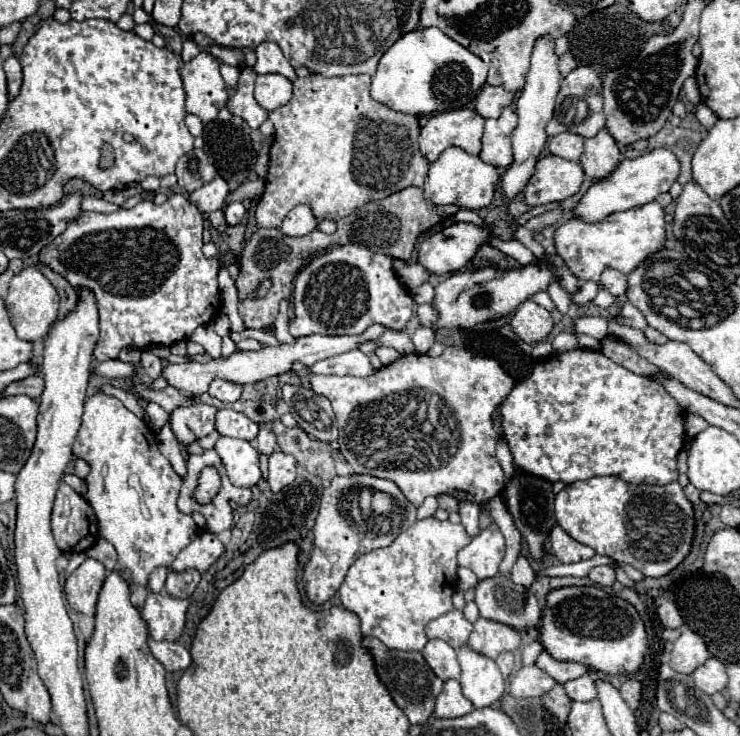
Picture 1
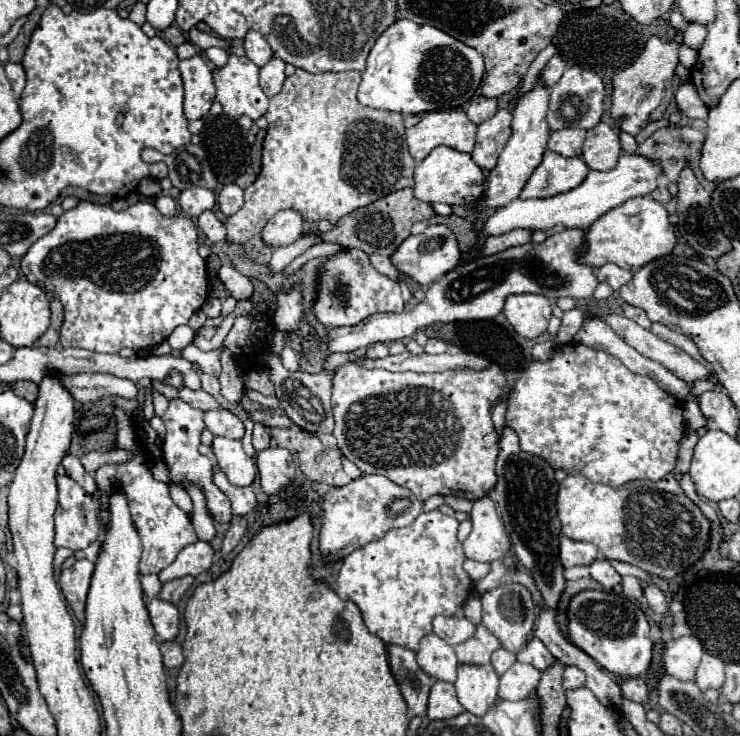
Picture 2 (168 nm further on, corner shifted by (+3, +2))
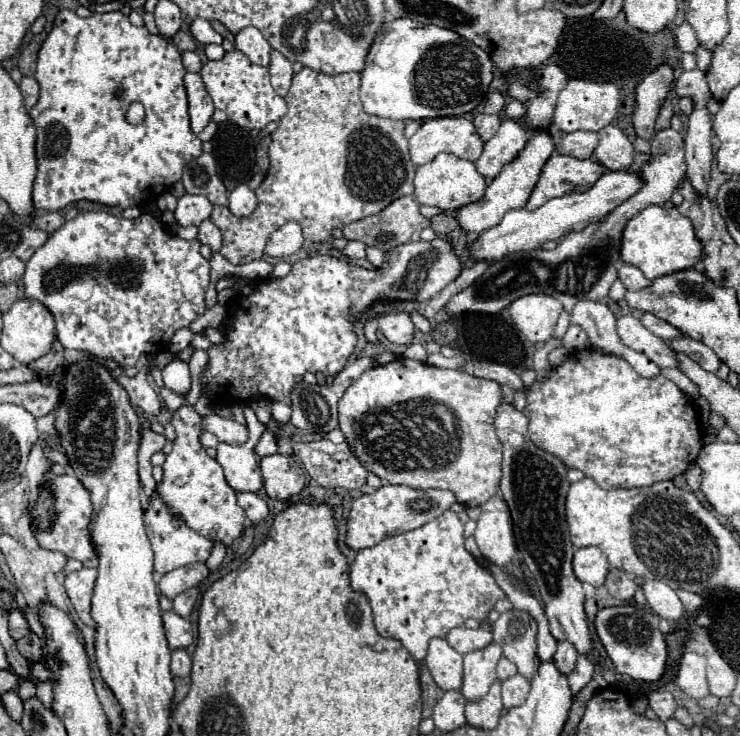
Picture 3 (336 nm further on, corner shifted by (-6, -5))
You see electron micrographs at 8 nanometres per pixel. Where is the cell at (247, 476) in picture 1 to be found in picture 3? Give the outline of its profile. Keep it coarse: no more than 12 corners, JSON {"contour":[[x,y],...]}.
{"contour":[[218,444],[216,460],[236,492],[260,492],[248,444]]}

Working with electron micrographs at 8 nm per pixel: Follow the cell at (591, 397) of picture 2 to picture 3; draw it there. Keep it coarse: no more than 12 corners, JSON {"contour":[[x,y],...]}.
{"contour":[[574,352],[528,392],[528,436],[604,490],[686,472],[694,402]]}

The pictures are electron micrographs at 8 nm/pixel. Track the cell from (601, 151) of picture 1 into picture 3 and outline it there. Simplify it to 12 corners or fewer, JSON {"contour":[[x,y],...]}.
{"contour":[[616,126],[598,132],[594,158],[606,170],[628,170],[634,148]]}

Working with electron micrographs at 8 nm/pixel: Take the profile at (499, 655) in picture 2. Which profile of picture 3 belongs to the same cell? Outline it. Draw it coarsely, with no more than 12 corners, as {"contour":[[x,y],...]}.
{"contour":[[508,658],[498,662],[498,678],[506,680],[516,674],[516,666]]}

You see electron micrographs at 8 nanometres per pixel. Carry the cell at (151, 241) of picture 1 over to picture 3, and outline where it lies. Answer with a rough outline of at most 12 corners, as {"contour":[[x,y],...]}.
{"contour":[[82,210],[26,264],[64,348],[124,368],[204,314],[200,240]]}

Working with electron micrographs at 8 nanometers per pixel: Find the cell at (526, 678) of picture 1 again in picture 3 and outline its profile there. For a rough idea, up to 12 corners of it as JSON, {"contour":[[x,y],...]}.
{"contour":[[516,674],[502,682],[504,708],[524,704],[530,682]]}

